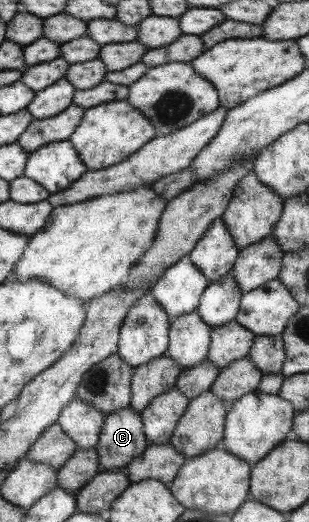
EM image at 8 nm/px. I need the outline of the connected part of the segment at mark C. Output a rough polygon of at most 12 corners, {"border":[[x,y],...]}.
{"border":[[107,414],[95,444],[98,471],[124,469],[148,446],[141,414]]}

